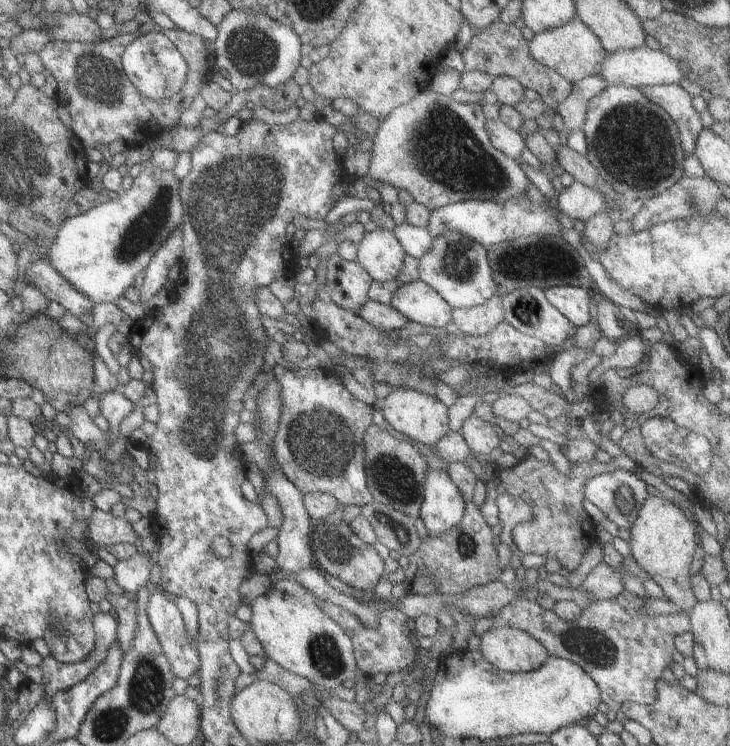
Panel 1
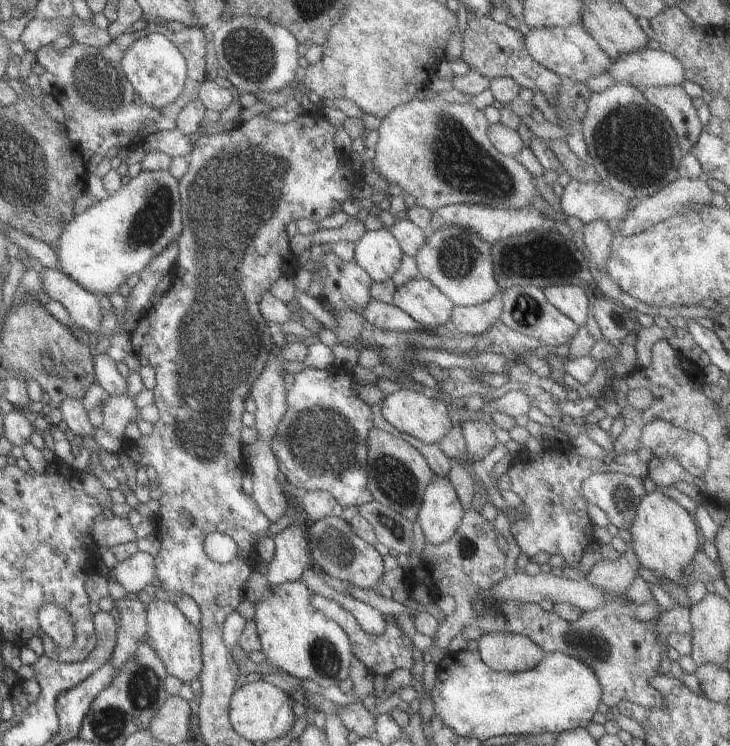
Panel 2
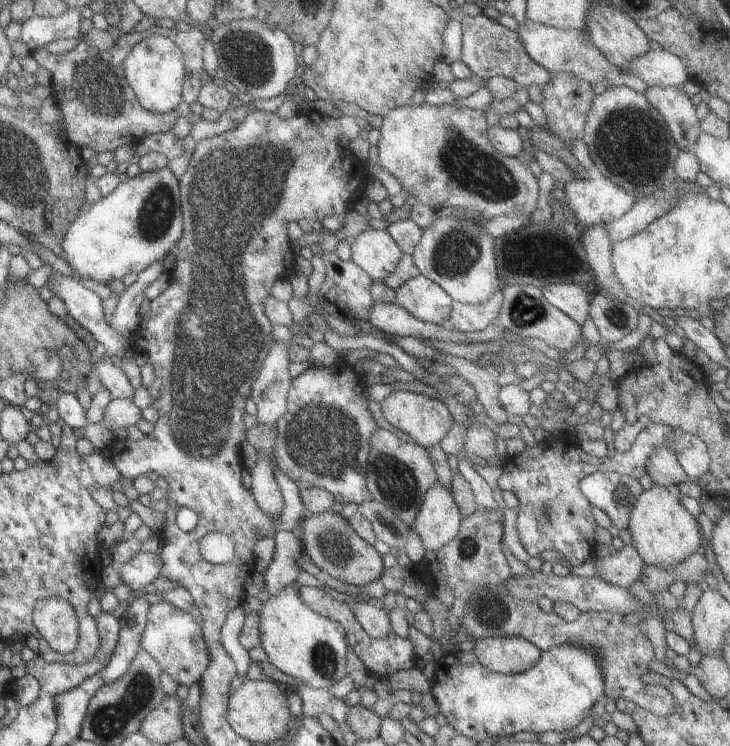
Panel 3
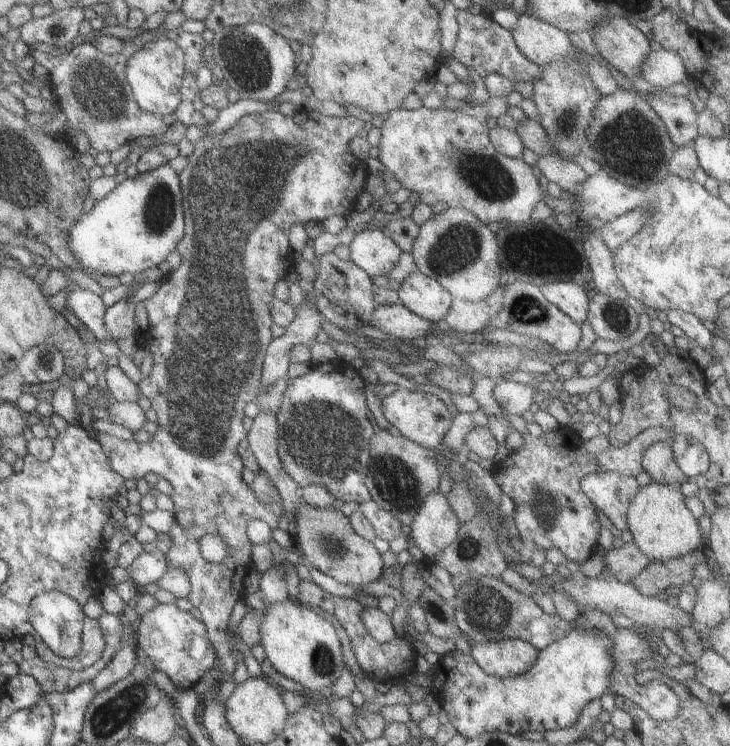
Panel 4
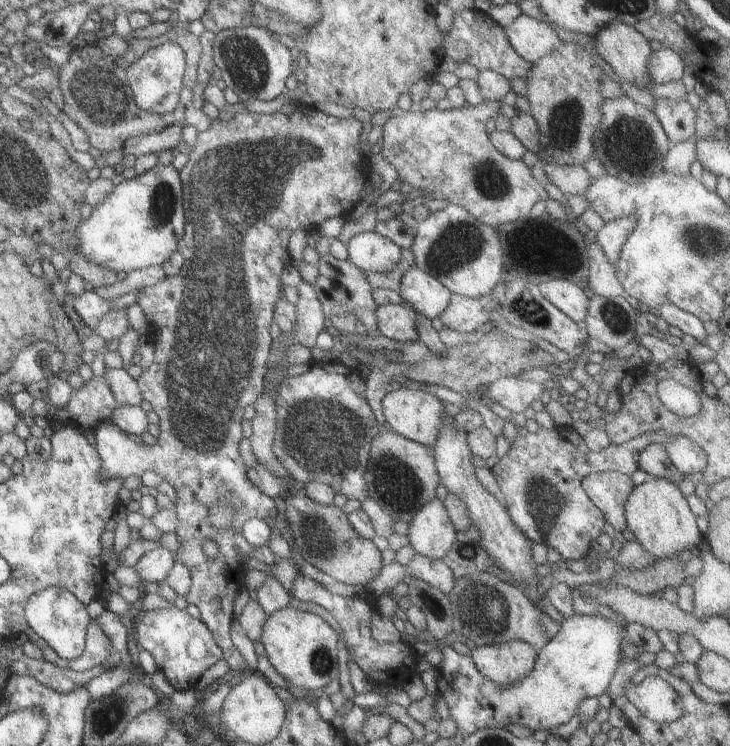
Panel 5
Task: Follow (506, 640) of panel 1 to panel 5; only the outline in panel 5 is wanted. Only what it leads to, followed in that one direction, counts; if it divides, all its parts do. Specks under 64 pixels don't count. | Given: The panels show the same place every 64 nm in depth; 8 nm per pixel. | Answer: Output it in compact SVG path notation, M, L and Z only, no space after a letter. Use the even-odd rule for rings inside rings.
M506 641L472 647L471 662L475 670L489 682L509 688L509 684L525 678L535 662L536 652L522 641Z

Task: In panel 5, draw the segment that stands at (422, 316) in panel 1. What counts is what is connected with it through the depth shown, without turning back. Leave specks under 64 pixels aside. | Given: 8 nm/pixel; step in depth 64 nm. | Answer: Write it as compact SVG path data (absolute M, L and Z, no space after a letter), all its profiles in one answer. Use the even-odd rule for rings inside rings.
M415 266L403 270L398 294L404 304L429 320L445 310L452 296L433 276Z

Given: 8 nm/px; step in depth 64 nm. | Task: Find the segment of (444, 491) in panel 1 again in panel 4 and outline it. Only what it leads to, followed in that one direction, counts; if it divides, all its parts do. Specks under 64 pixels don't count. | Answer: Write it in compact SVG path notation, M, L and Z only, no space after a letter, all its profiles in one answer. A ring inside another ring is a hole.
M431 491L421 501L415 516L409 524L409 534L415 546L421 550L425 559L449 546L456 537L460 522L453 514L446 495Z

